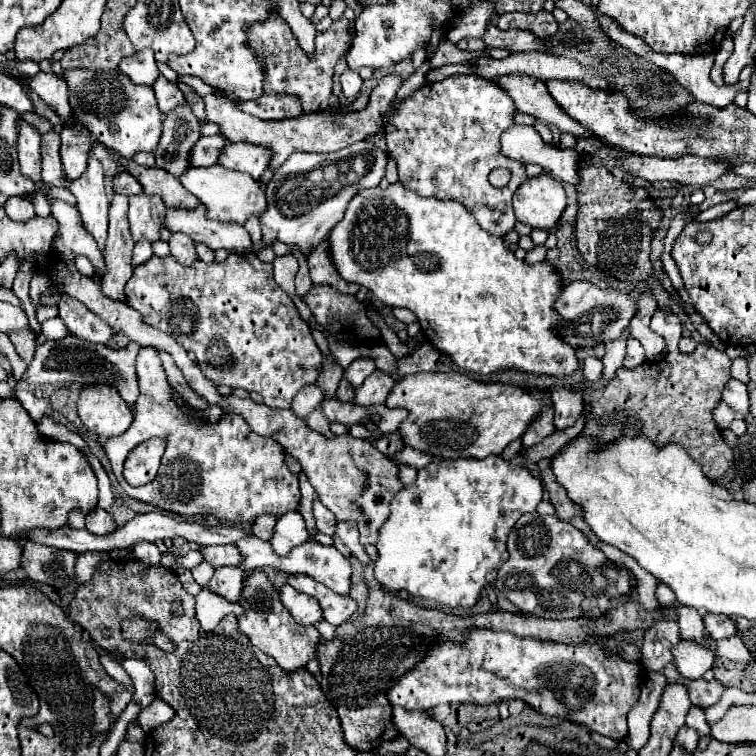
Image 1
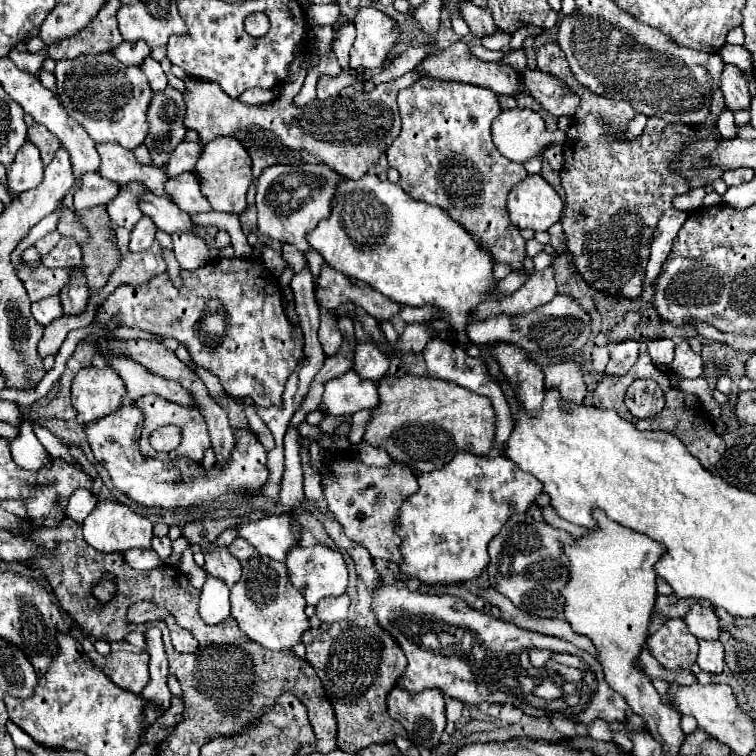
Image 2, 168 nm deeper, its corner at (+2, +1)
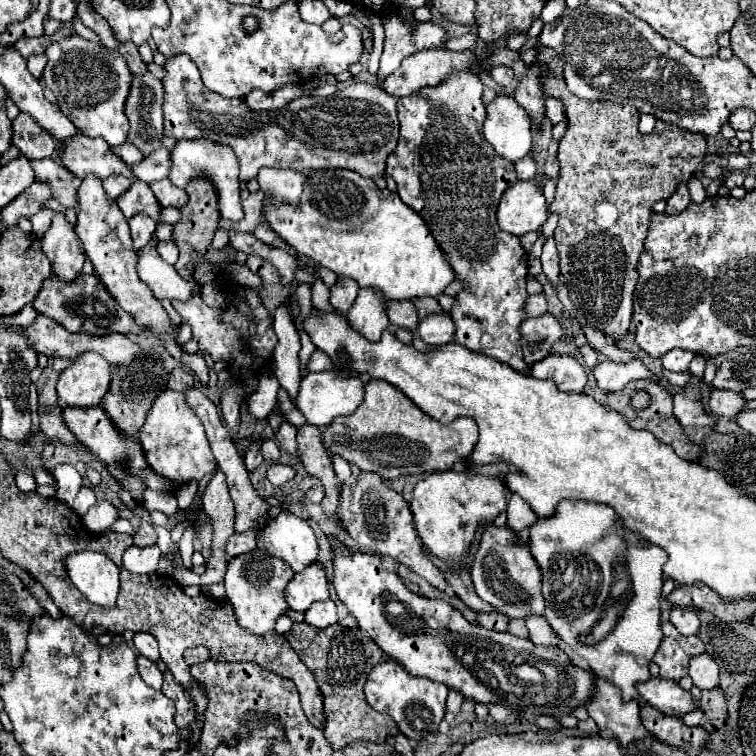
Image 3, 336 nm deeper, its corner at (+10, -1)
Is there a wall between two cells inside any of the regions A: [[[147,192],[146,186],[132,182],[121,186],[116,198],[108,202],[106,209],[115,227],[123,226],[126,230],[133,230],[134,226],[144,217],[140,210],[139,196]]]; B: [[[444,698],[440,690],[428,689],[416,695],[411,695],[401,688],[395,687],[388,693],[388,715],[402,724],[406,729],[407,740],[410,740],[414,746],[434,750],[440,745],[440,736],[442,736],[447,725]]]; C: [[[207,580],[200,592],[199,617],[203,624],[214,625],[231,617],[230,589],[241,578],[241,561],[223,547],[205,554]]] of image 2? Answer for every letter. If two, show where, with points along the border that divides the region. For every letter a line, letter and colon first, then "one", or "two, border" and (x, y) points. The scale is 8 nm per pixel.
A: one
B: one
C: two, border (207, 574), (219, 577), (229, 589)

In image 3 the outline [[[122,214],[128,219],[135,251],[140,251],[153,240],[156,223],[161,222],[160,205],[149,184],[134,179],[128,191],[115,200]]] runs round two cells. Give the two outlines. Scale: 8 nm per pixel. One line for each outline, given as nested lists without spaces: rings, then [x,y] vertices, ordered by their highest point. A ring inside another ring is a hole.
[[[134,179],[128,191],[121,194],[115,201],[126,219],[135,216],[135,214],[143,213],[150,216],[155,222],[161,222],[159,218],[161,207],[156,202],[156,197],[149,184],[145,182]]]
[[[143,213],[135,214],[128,219],[131,238],[135,251],[140,251],[153,240],[156,223],[150,216]]]

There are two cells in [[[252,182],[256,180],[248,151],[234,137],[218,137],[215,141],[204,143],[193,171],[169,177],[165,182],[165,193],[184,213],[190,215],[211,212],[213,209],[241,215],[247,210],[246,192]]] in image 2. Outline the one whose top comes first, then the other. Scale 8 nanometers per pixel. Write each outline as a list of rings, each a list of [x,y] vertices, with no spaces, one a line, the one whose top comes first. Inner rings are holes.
[[[218,137],[215,141],[204,143],[204,149],[193,172],[199,176],[202,192],[210,201],[212,209],[236,215],[241,215],[247,210],[246,192],[256,180],[253,177],[252,159],[236,138]]]
[[[193,171],[169,177],[165,182],[165,193],[184,213],[197,215],[213,210],[202,192],[199,176]]]

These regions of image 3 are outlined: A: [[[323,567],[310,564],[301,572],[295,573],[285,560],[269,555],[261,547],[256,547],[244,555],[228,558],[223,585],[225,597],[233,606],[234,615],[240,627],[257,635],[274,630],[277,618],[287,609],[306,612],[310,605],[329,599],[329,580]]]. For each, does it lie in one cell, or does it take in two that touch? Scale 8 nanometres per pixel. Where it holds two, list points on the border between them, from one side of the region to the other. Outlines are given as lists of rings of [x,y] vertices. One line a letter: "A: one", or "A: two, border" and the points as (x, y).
A: two, border (295, 573), (283, 589), (284, 600), (289, 607)

